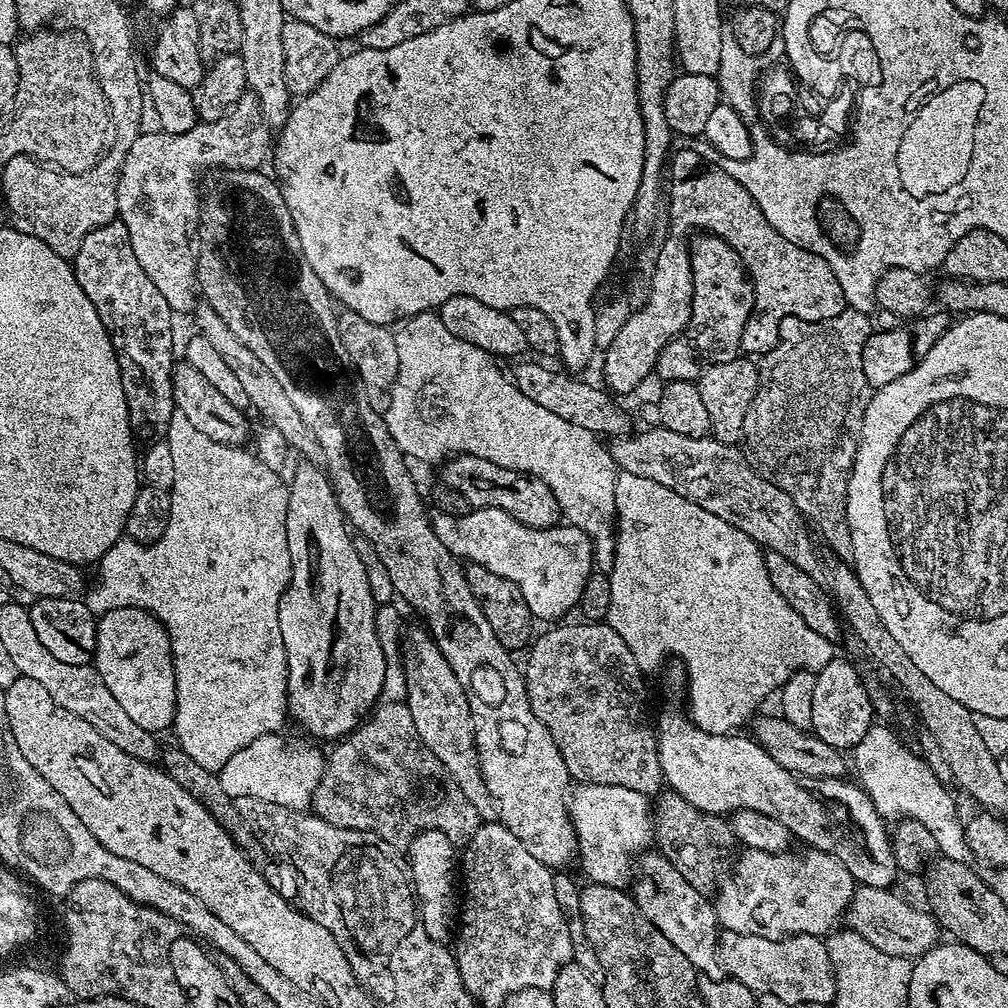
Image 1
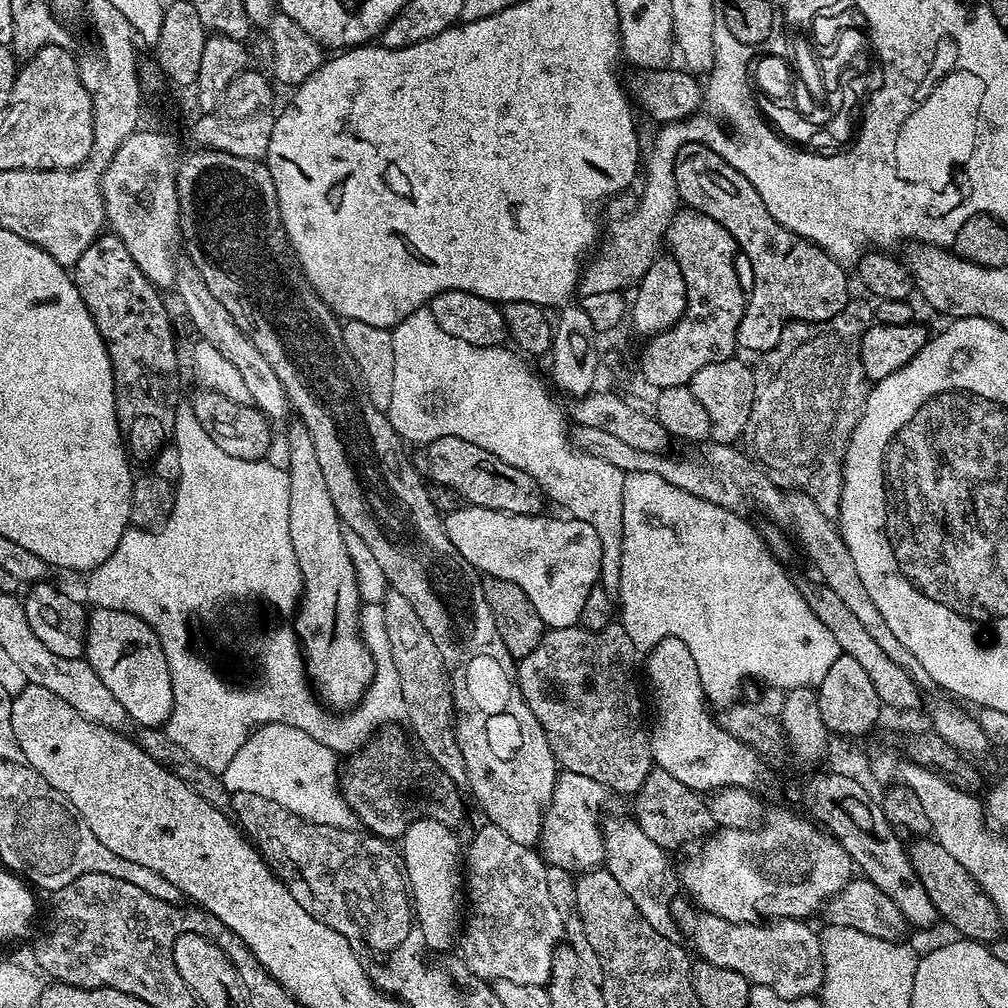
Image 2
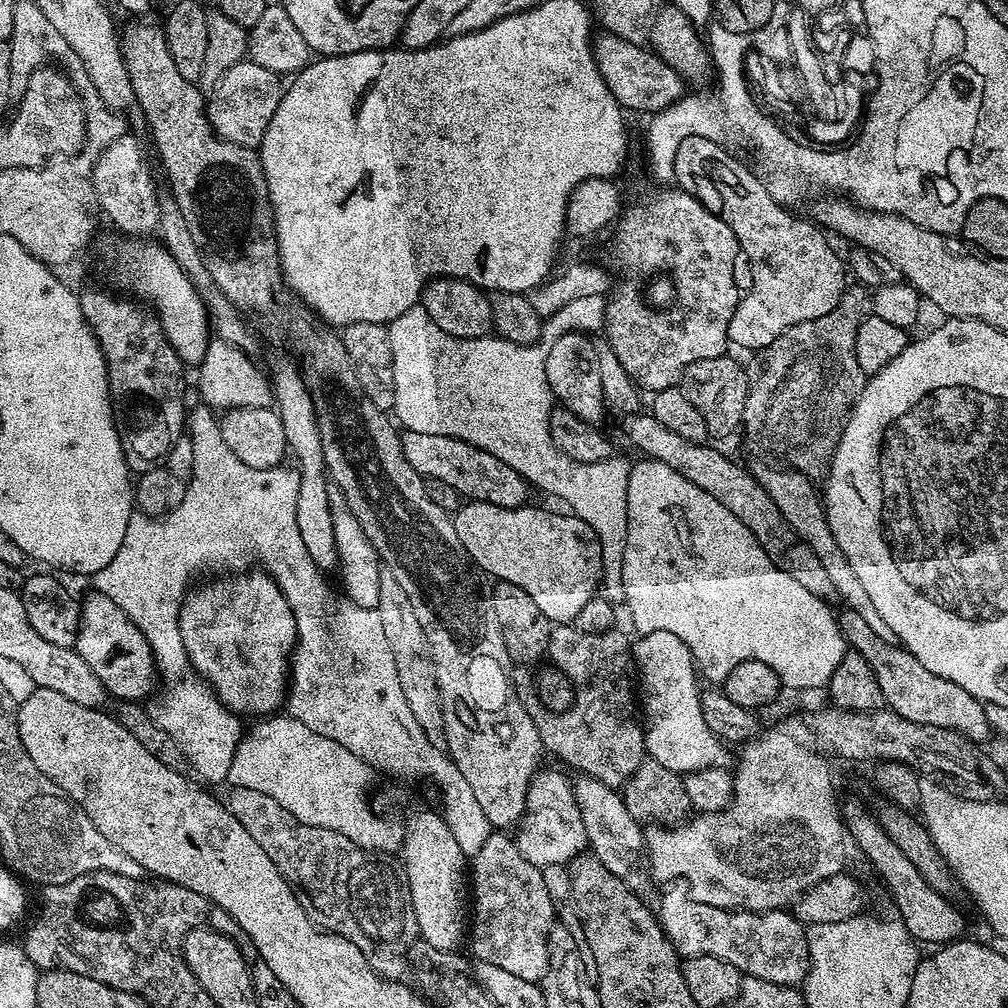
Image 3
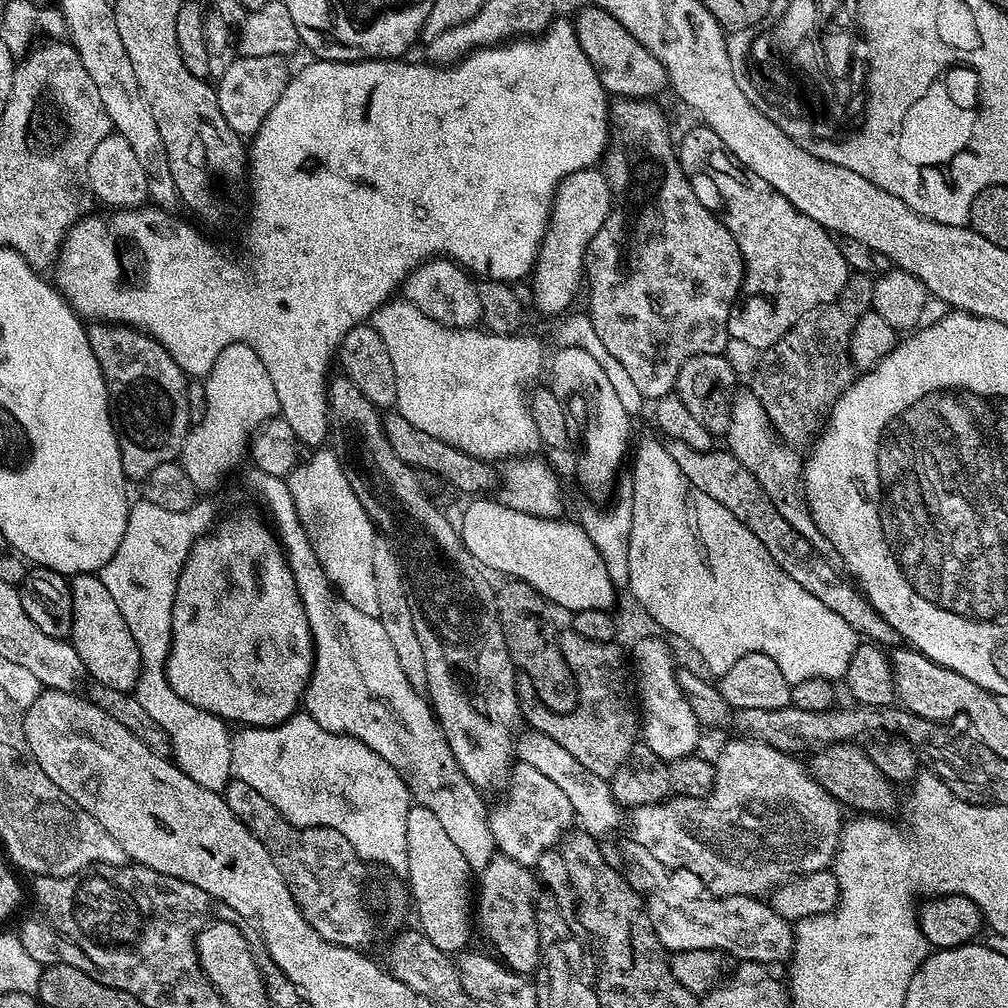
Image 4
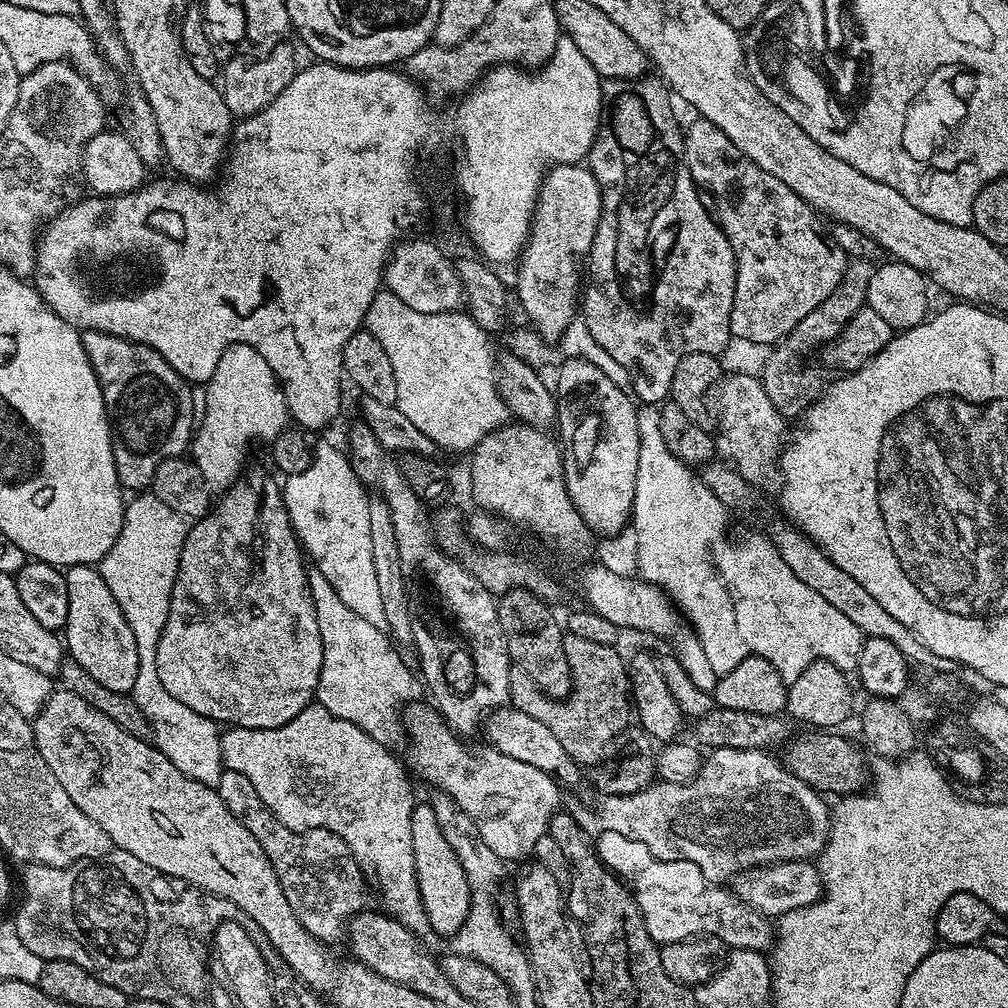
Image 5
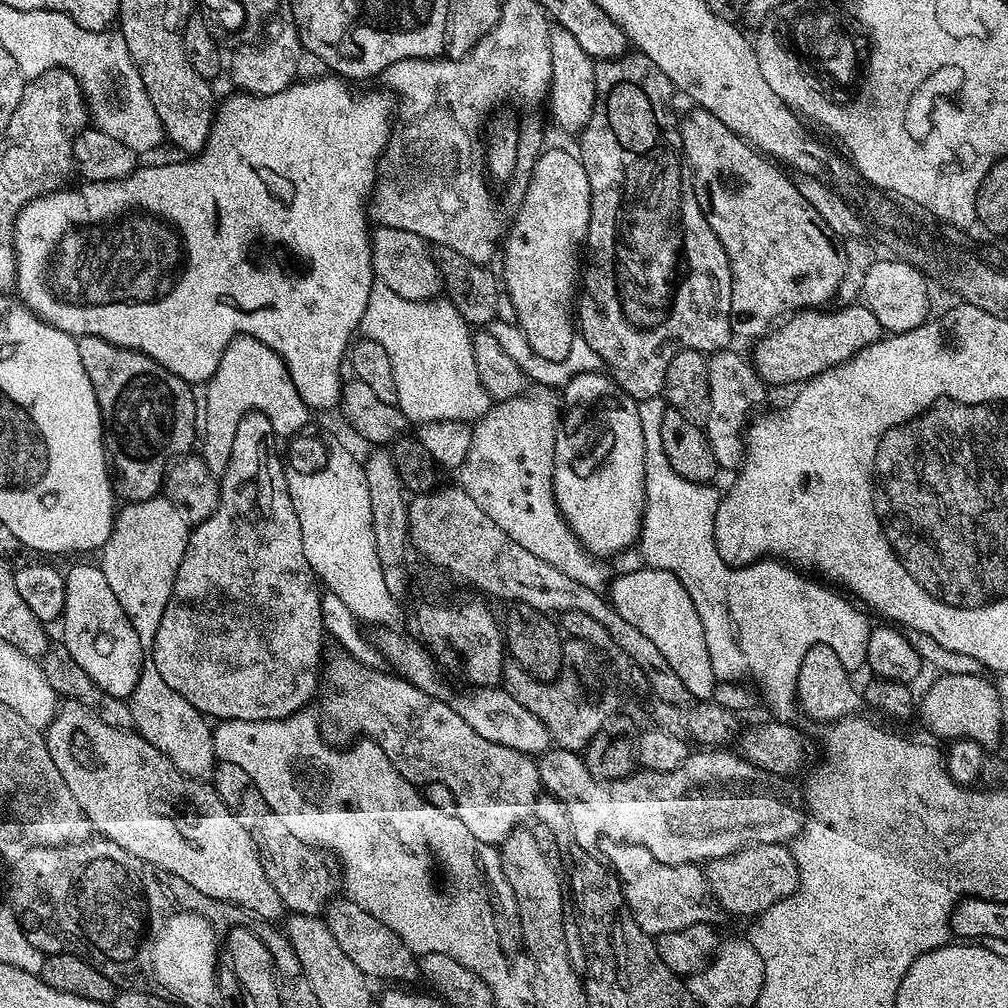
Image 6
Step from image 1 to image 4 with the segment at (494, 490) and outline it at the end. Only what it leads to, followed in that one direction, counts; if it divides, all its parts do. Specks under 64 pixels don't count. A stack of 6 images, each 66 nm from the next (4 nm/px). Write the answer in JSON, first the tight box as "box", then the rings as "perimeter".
{"box":[383,410,498,494],"perimeter":[[[395,410],[389,411],[383,417],[383,421],[384,433],[390,446],[394,446],[394,454],[398,454],[398,458],[402,458],[402,462],[406,462],[411,468],[440,475],[448,486],[461,488],[464,492],[472,492],[468,494],[488,494],[491,493],[488,492],[491,488],[493,491],[497,487],[498,472],[497,469],[496,472],[492,469],[495,467],[489,461],[466,454],[458,450],[458,446],[450,446],[442,442],[442,438],[425,434],[423,430],[418,430],[418,426],[406,422],[406,418],[402,418],[402,414]]]}

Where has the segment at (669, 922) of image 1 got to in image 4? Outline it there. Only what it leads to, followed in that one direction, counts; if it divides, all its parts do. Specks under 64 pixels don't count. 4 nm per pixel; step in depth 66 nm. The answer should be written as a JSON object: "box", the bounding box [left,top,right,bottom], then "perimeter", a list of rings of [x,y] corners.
{"box":[515,730,622,838],"perimeter":[[[535,730],[527,731],[521,731],[515,737],[515,759],[519,763],[534,766],[534,770],[542,770],[542,774],[546,774],[550,782],[555,782],[559,786],[562,794],[566,794],[566,799],[570,801],[575,823],[583,831],[597,838],[604,838],[607,832],[614,831],[620,824],[622,809],[614,798],[611,783],[605,777],[586,770],[586,766],[582,766],[582,762],[578,762],[578,758],[573,758],[564,747],[558,746],[554,738]]]}

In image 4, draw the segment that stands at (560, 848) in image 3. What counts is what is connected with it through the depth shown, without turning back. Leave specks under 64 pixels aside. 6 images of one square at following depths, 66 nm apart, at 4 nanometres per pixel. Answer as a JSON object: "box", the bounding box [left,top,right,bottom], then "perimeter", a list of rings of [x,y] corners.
{"box":[487,763,573,866],"perimeter":[[[522,763],[511,769],[504,794],[500,808],[492,808],[487,819],[498,852],[514,862],[535,866],[544,851],[563,840],[565,832],[573,827],[570,801],[555,782],[542,774],[542,770],[534,770],[534,766]]]}

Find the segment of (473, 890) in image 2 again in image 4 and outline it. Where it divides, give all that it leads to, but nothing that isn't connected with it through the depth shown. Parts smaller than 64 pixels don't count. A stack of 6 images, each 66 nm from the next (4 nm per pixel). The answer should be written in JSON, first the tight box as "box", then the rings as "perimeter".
{"box":[476,852,540,974],"perimeter":[[[499,852],[493,855],[484,869],[481,869],[478,878],[476,894],[478,928],[484,931],[484,936],[488,939],[487,947],[513,972],[521,974],[535,973],[540,967],[536,888],[538,889],[537,877],[527,865],[514,862],[509,856]]]}

